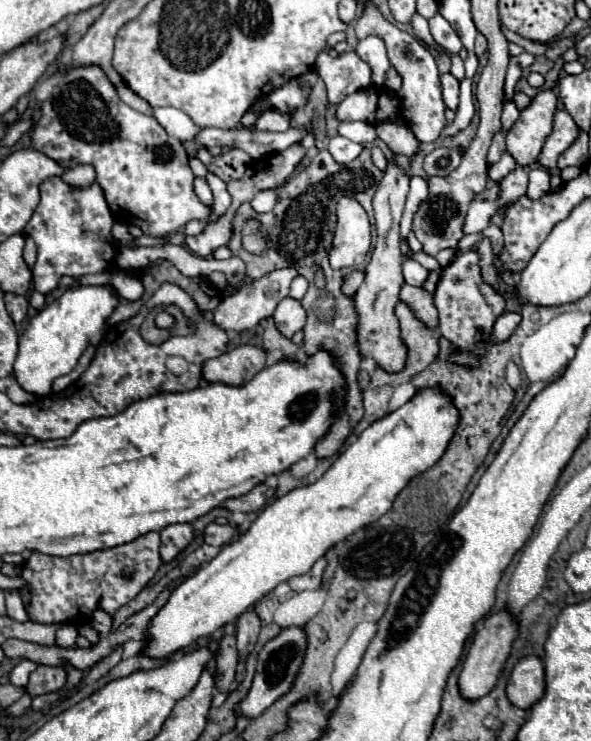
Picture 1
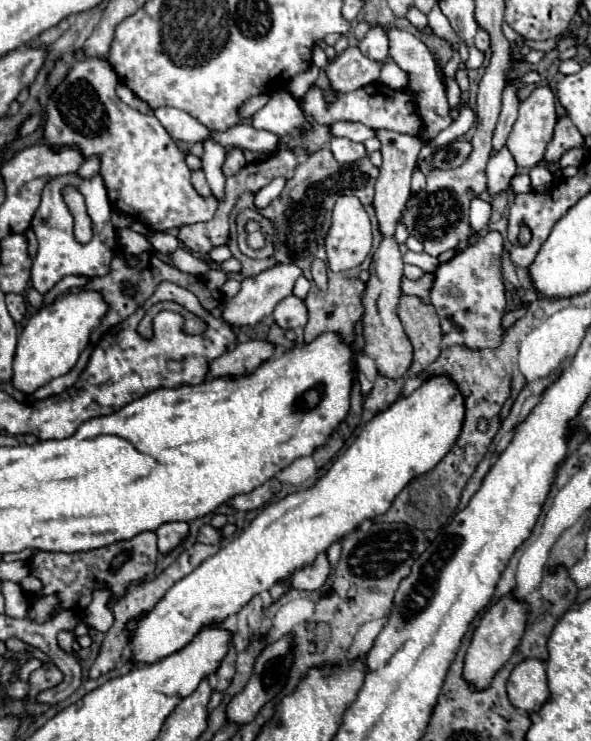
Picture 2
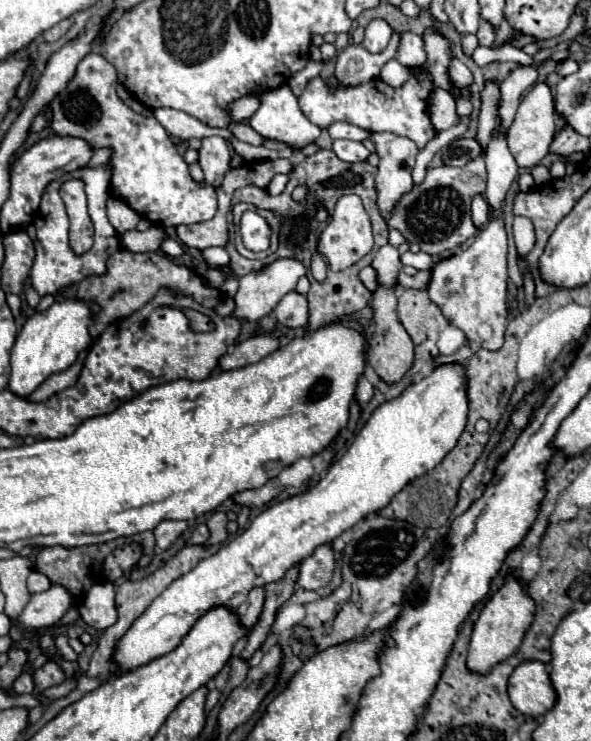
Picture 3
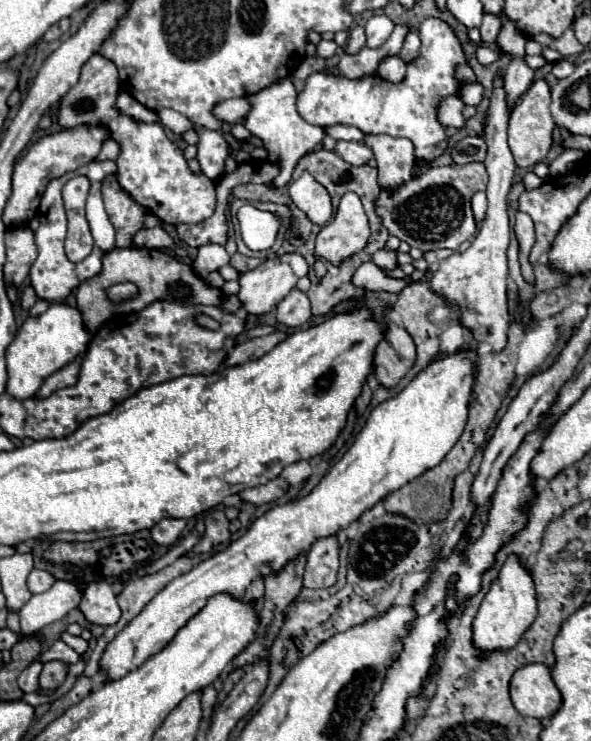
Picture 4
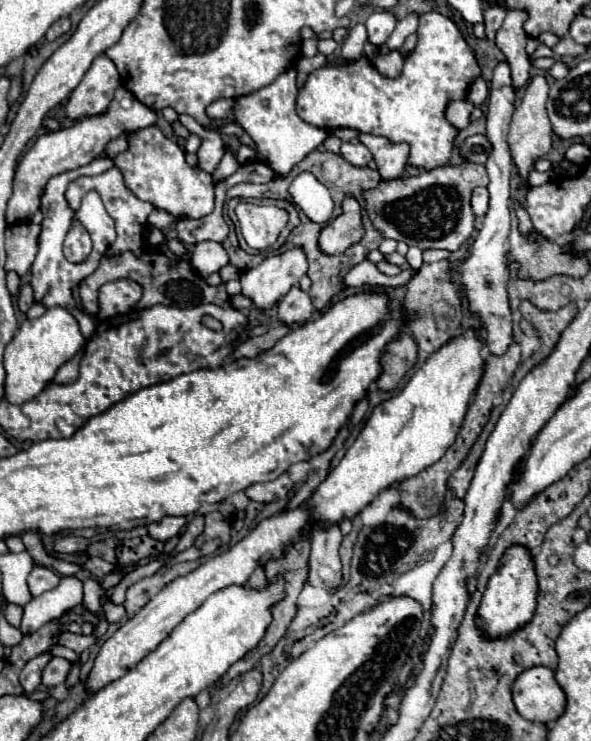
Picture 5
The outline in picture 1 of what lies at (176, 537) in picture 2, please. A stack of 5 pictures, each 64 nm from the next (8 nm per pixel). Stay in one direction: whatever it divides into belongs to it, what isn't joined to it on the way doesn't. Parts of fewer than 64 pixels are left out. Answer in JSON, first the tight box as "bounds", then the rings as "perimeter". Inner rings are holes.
{"bounds":[160,524,194,564],"perimeter":[[[170,524],[166,526],[162,532],[162,546],[160,546],[160,554],[162,554],[162,562],[168,564],[172,562],[184,548],[190,546],[190,542],[194,540],[194,528],[190,524]]]}

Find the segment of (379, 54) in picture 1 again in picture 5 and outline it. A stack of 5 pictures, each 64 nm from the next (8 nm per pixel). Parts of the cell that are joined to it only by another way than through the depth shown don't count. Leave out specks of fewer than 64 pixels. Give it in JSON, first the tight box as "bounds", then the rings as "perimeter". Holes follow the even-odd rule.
{"bounds":[366,12,396,46],"perimeter":[[[374,12],[366,20],[366,30],[368,30],[368,42],[374,46],[380,46],[386,42],[386,38],[392,34],[396,26],[396,18],[390,12]]]}

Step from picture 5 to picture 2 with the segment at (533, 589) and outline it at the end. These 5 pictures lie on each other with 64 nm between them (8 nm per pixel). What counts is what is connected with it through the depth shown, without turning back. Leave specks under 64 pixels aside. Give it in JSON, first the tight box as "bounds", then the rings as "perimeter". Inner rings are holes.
{"bounds":[462,596,528,690],"perimeter":[[[504,596],[500,602],[496,602],[494,606],[490,606],[482,614],[482,620],[480,620],[478,628],[474,630],[470,648],[466,650],[466,658],[464,658],[462,678],[466,680],[466,684],[470,688],[484,690],[486,686],[490,686],[496,672],[508,662],[514,648],[518,646],[518,642],[520,642],[520,638],[524,634],[524,626],[526,626],[526,614],[528,614],[526,604],[518,602],[512,596]]]}

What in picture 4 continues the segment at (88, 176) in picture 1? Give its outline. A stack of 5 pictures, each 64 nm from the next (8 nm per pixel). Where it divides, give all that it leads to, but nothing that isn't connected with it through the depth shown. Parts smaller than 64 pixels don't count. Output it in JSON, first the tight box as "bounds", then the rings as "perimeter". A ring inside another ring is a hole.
{"bounds":[96,138,120,162],"perimeter":[[[108,138],[108,140],[102,144],[102,150],[100,150],[100,154],[96,156],[96,160],[98,160],[98,162],[102,162],[102,160],[116,160],[118,154],[120,154],[120,146],[118,146],[114,140]]]}

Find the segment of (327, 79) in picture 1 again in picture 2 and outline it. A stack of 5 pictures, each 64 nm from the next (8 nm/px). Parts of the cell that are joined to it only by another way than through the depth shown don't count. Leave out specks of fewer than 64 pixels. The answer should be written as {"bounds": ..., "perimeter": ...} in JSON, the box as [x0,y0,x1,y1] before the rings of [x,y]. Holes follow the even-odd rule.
{"bounds":[312,46,382,96],"perimeter":[[[316,46],[312,64],[316,64],[322,72],[326,72],[330,88],[334,90],[336,96],[368,86],[370,82],[376,82],[382,68],[380,62],[366,58],[364,54],[360,54],[358,48],[346,48],[334,60],[328,60],[326,52],[320,46]]]}

